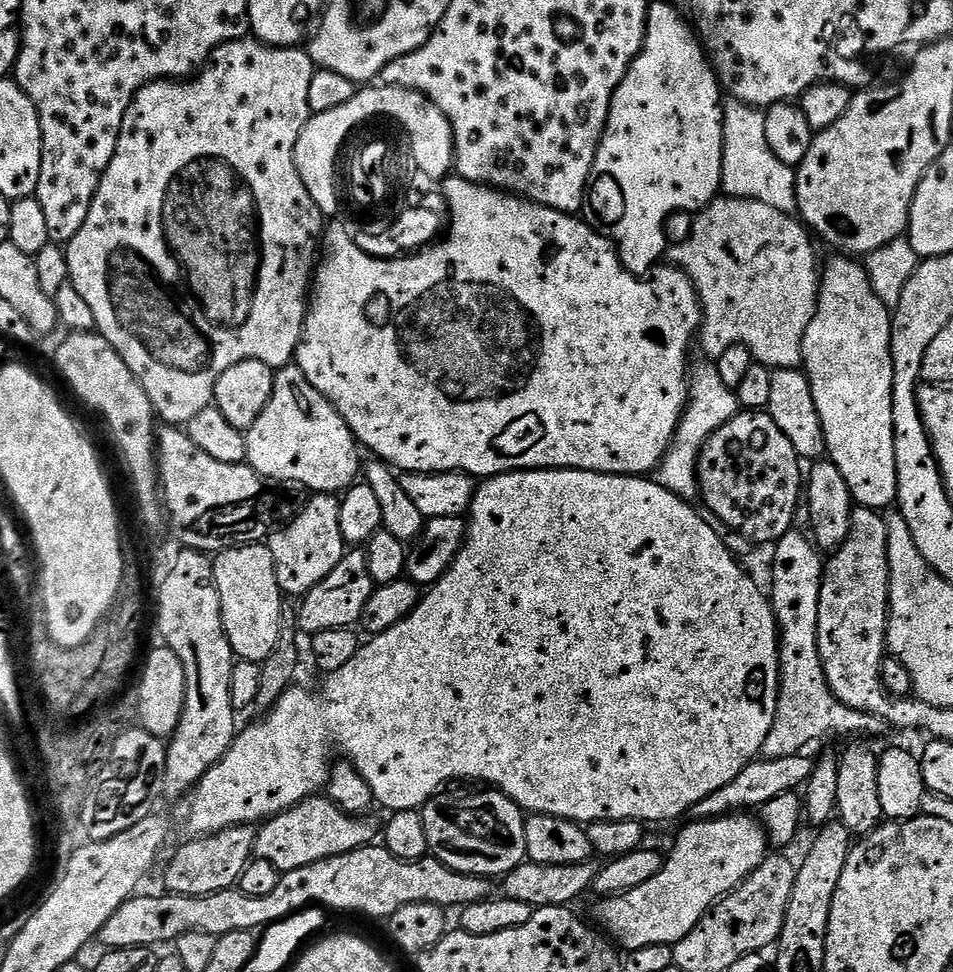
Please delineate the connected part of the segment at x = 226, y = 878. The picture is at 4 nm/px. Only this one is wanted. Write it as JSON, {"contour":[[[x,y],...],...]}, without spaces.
{"contour":[[[234,824],[212,836],[189,839],[172,856],[164,872],[164,884],[174,896],[209,896],[239,885],[242,870],[254,858],[257,829],[251,824]]]}

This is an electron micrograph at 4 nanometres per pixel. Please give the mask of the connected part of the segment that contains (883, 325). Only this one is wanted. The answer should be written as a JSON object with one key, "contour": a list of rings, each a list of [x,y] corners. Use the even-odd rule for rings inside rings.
{"contour":[[[837,255],[837,260],[832,260],[828,265],[823,265],[822,275],[820,278],[820,293],[818,294],[818,302],[816,303],[816,313],[814,318],[810,322],[810,326],[806,328],[806,334],[804,335],[803,342],[803,354],[804,362],[802,365],[802,371],[805,376],[808,377],[810,382],[810,390],[814,394],[814,402],[818,406],[818,414],[822,418],[822,430],[824,431],[824,441],[828,447],[826,456],[827,459],[832,461],[834,466],[838,466],[838,471],[842,473],[842,478],[846,478],[846,486],[850,486],[850,494],[852,495],[853,501],[861,508],[874,508],[877,510],[888,510],[897,503],[896,491],[898,490],[898,474],[896,473],[896,459],[894,458],[894,410],[892,409],[892,387],[894,386],[894,370],[892,369],[892,318],[893,313],[884,305],[882,298],[878,298],[874,294],[874,286],[870,286],[870,278],[866,274],[863,263],[859,259],[849,258],[847,255]]]}

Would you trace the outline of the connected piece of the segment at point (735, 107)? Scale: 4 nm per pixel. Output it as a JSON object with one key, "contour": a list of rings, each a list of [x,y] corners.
{"contour":[[[731,98],[724,100],[724,157],[720,182],[724,196],[766,202],[766,206],[789,214],[796,212],[796,168],[781,162],[774,150],[770,150],[764,112]]]}

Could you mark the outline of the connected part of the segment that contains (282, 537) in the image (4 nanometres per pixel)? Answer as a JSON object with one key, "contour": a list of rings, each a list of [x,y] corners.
{"contour":[[[312,494],[309,495],[308,504],[288,524],[277,527],[266,546],[274,558],[274,574],[278,574],[278,586],[281,593],[288,598],[302,598],[338,562],[342,562],[346,545],[342,534],[342,518],[340,517],[341,497],[336,494]]]}

